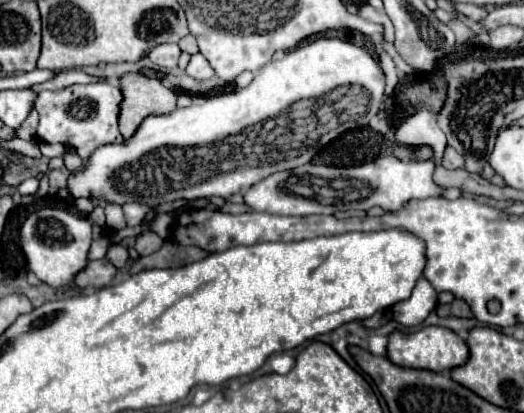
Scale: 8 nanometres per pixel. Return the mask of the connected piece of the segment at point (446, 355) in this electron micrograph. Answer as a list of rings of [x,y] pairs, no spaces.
[[[423,327],[421,331],[415,333],[401,333],[393,331],[389,335],[389,345],[387,345],[387,357],[391,363],[399,367],[411,367],[411,369],[429,369],[429,371],[451,371],[455,367],[461,367],[469,361],[469,347],[467,343],[457,337],[451,329],[445,327]]]

